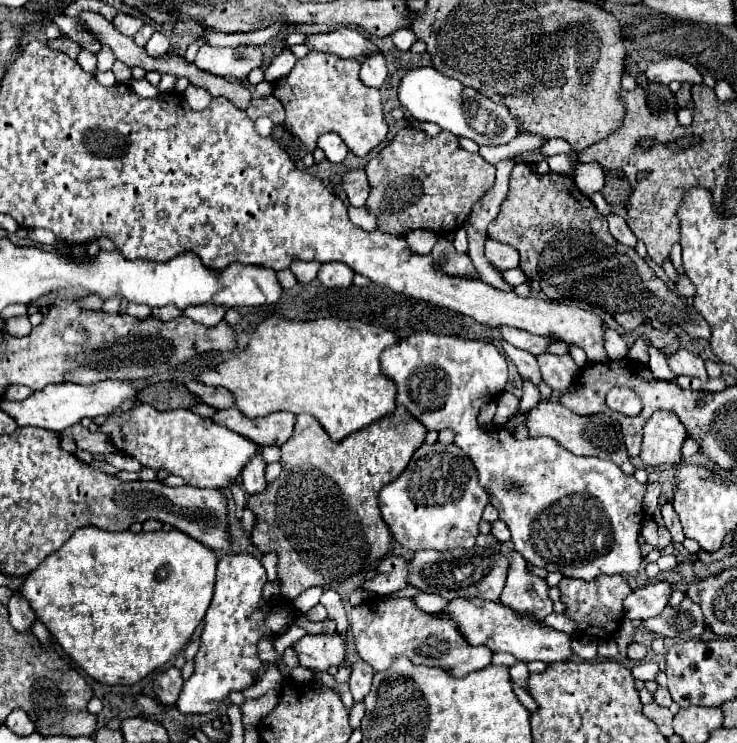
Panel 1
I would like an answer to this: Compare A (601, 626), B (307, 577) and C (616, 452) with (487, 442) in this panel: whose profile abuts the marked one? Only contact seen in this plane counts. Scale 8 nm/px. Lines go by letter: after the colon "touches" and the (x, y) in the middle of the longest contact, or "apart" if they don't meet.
A: touches (595, 578)
B: touches (413, 416)
C: touches (588, 455)

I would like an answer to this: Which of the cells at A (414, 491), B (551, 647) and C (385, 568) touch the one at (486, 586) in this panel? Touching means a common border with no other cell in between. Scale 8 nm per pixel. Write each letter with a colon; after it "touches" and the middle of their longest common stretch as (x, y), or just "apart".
A: touches (445, 550)
B: touches (475, 596)
C: touches (407, 572)

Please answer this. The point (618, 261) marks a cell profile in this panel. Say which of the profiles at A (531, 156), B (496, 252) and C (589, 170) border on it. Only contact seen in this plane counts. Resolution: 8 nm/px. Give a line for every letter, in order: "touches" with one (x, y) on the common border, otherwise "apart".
A: touches (525, 163)
B: touches (509, 245)
C: touches (579, 189)

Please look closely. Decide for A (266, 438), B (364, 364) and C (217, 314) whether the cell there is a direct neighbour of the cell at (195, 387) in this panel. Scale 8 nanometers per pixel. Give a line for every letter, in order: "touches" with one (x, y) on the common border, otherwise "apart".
A: touches (225, 407)
B: touches (218, 386)
C: apart

